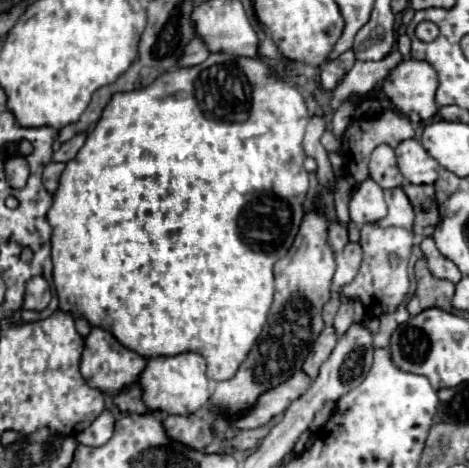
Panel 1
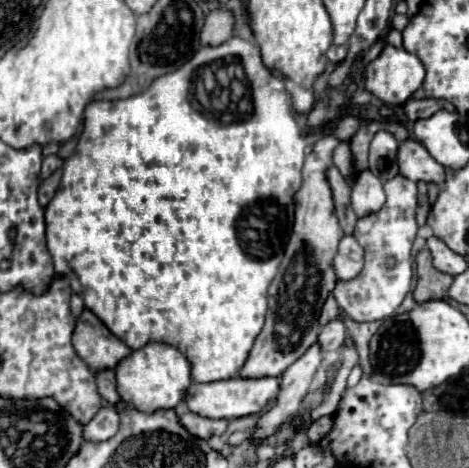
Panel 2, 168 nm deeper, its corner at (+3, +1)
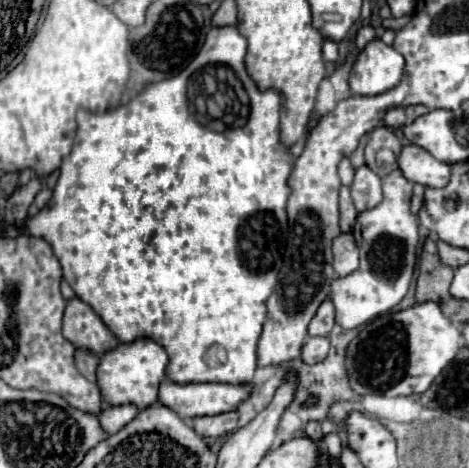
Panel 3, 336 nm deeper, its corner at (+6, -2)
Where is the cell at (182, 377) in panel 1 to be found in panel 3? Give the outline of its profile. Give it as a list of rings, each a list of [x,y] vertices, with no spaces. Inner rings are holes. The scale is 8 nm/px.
[[[138,338],[134,342],[118,344],[116,348],[100,356],[100,364],[96,368],[96,382],[100,388],[102,400],[106,400],[112,406],[118,406],[118,404],[134,404],[138,408],[152,406],[158,396],[158,384],[166,378],[164,374],[166,364],[168,364],[168,356],[164,348],[158,346],[154,340]]]

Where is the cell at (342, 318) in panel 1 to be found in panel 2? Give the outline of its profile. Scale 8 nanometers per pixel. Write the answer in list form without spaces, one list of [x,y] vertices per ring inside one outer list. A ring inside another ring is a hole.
[[[339,317],[329,321],[319,333],[319,345],[327,353],[341,349],[343,341],[345,341],[345,325],[343,325],[343,321]]]

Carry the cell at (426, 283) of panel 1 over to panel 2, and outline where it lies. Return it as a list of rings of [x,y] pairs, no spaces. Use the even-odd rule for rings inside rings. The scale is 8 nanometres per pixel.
[[[429,249],[419,251],[415,261],[417,261],[417,275],[419,275],[417,287],[413,291],[415,301],[423,303],[423,301],[431,301],[431,299],[447,299],[447,291],[453,283],[453,277],[449,277],[447,273],[437,271],[431,265]]]

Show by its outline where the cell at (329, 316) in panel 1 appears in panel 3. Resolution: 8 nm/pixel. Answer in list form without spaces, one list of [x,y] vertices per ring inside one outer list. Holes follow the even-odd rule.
[[[324,300],[320,304],[318,312],[314,314],[312,322],[308,324],[308,334],[310,336],[328,336],[332,326],[334,326],[334,306],[330,304],[330,300]]]

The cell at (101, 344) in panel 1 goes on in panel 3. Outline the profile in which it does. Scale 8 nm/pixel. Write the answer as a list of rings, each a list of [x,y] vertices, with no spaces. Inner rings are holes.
[[[78,296],[66,302],[62,332],[76,348],[86,348],[96,354],[102,354],[106,348],[114,348],[114,344],[118,344],[118,338],[106,328],[102,318]]]

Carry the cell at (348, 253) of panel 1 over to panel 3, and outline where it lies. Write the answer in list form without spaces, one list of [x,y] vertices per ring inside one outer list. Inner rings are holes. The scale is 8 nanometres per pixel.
[[[340,234],[338,238],[334,238],[332,252],[334,252],[332,266],[338,276],[348,276],[358,268],[358,246],[352,234]]]

